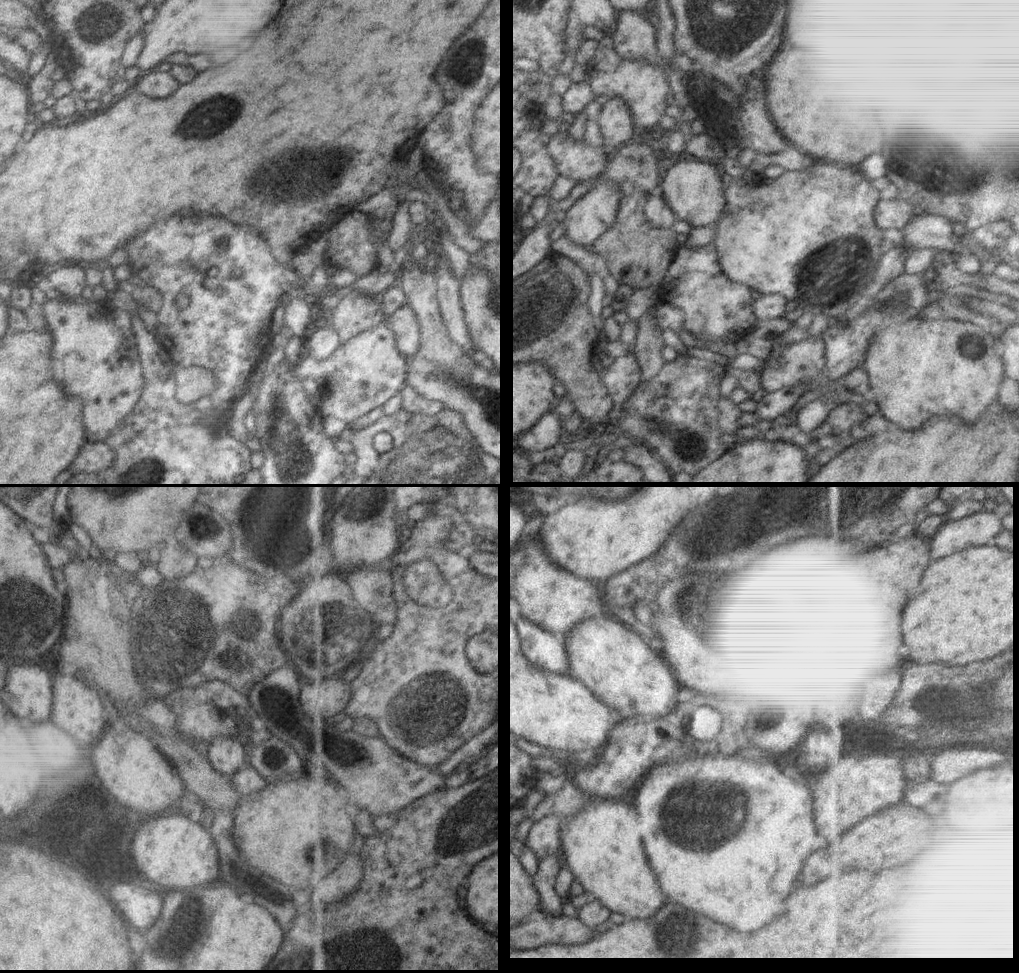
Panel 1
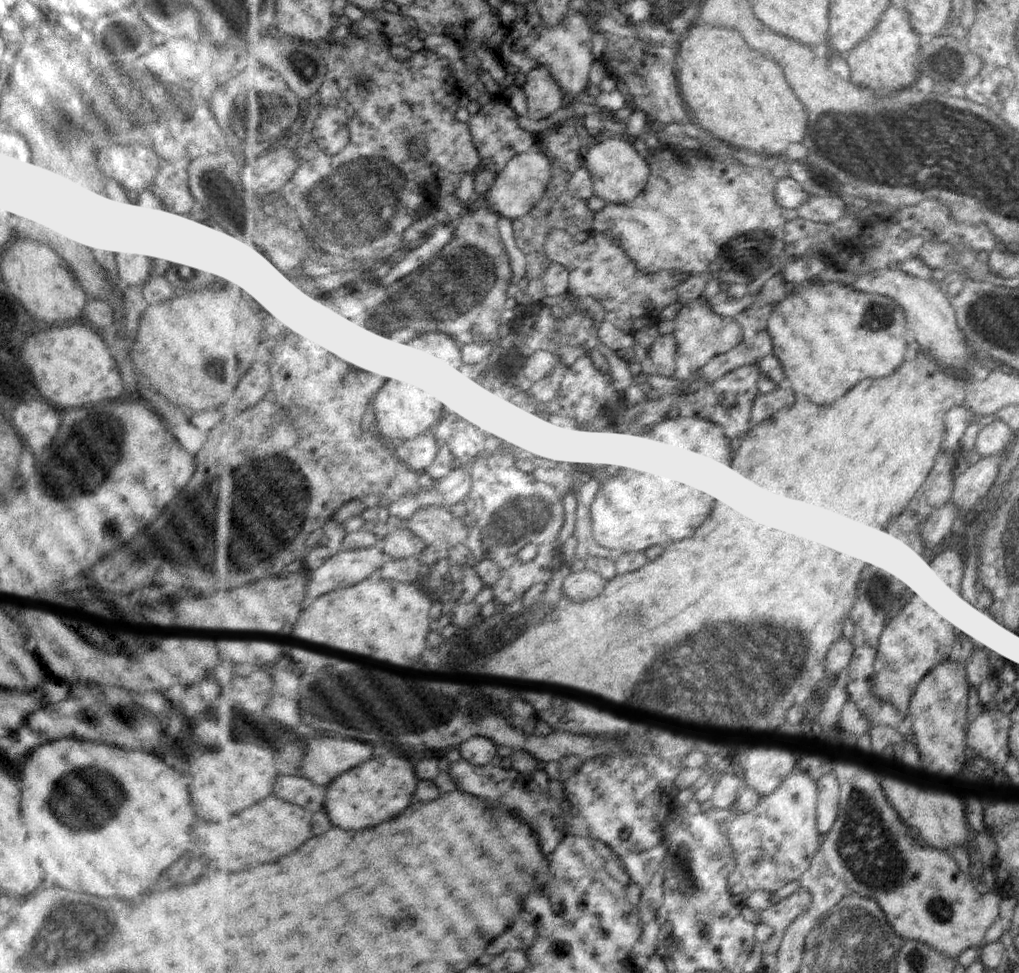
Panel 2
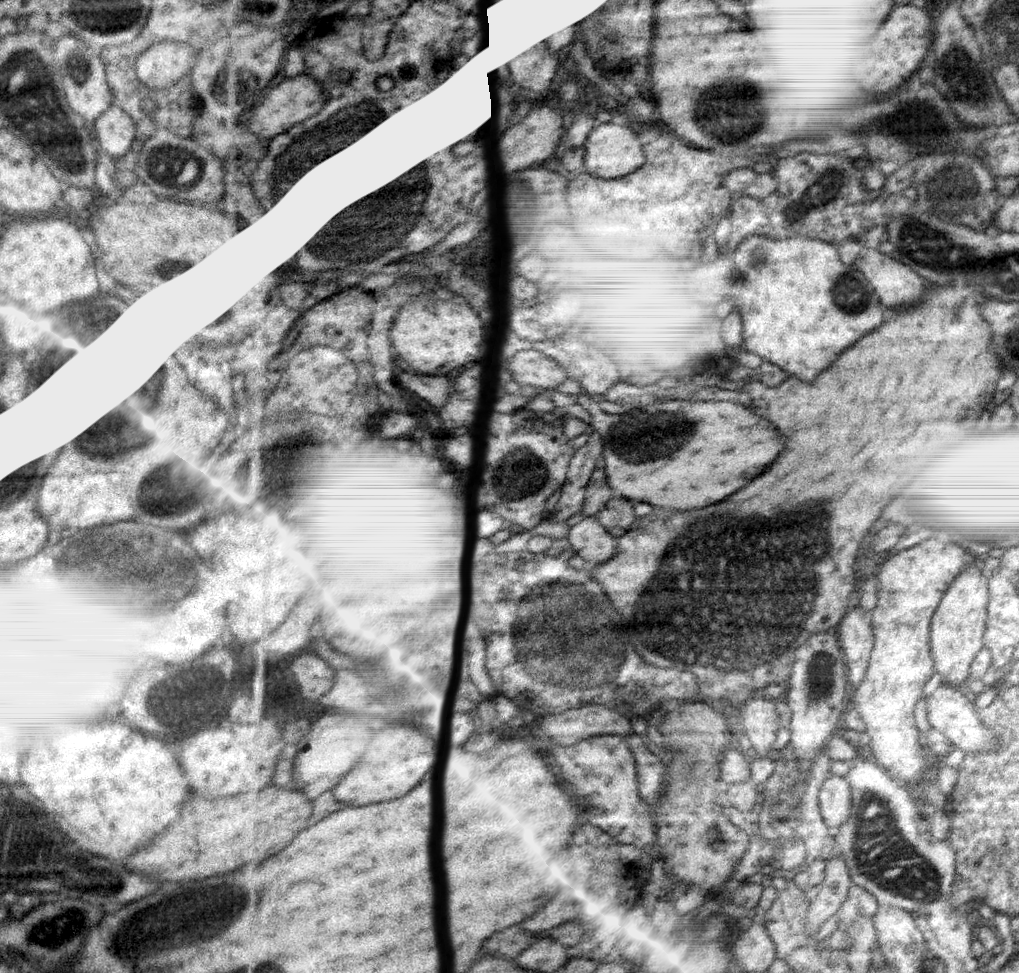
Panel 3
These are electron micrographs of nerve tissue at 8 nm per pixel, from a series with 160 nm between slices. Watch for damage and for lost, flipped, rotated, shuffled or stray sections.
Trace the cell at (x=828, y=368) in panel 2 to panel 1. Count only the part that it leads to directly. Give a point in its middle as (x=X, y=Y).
(x=926, y=369)

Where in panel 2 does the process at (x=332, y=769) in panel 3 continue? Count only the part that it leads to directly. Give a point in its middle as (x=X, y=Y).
(x=329, y=757)

